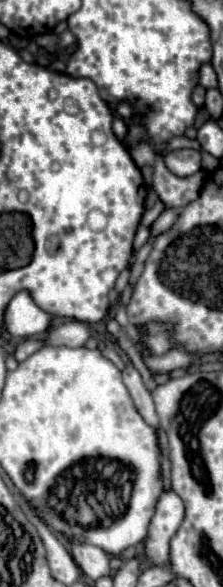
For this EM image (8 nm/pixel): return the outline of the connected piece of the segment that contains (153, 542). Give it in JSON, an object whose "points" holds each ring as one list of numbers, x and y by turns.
{"points":[[164,491,156,503,156,513,148,527,144,555,154,565,168,563,168,541,184,519,184,503,174,491]]}

